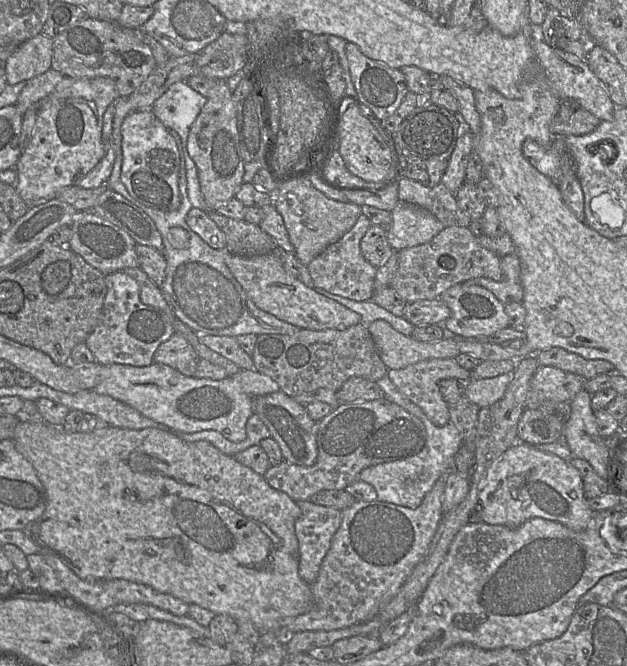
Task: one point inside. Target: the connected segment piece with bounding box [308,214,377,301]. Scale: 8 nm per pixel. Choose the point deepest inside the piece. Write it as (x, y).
(340, 269)

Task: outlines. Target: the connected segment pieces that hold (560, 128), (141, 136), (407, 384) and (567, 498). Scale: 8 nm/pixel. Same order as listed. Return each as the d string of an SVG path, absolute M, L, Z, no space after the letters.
M562 101L560 109L550 124L551 132L557 137L584 135L592 132L601 123L591 112L570 101Z
M152 110L129 113L121 126L121 180L139 206L170 212L181 204L179 153L173 136Z
M433 358L408 365L402 369L388 369L387 374L392 383L407 399L420 407L434 425L441 427L449 422L449 409L448 403L444 401L439 391L439 381L456 379L460 382L466 382L471 376L471 371L460 367L453 358Z
M516 441L500 457L498 457L498 459L495 460L487 469L483 480L481 481L479 485L478 501L482 505L482 522L486 524L490 524L490 525L502 525L510 529L517 528L522 523L524 523L525 521L531 518L539 517L539 518L559 522L565 525L566 527L575 531L583 531L588 527L590 520L594 516L594 513L600 512L600 511L593 511L589 508L587 504L587 499L584 495L582 476L580 472L569 463L569 461L563 460L554 454L541 451L537 449L535 445L531 445L526 442L519 443L518 441Z

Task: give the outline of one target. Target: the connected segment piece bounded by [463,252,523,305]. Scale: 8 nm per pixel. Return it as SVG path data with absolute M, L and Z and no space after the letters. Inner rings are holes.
M515 252L501 258L502 280L479 277L469 279L463 284L478 285L489 291L504 305L511 302L522 302L523 287L520 280L520 262Z

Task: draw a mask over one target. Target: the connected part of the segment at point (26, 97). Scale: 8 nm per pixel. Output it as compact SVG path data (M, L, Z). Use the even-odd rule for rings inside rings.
M50 69L27 81L15 104L19 113L23 116L28 109L35 108L38 114L40 102L52 94L64 78L58 71Z

